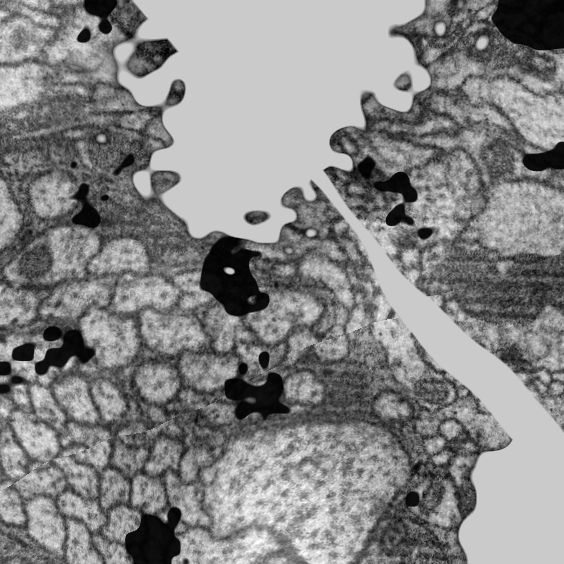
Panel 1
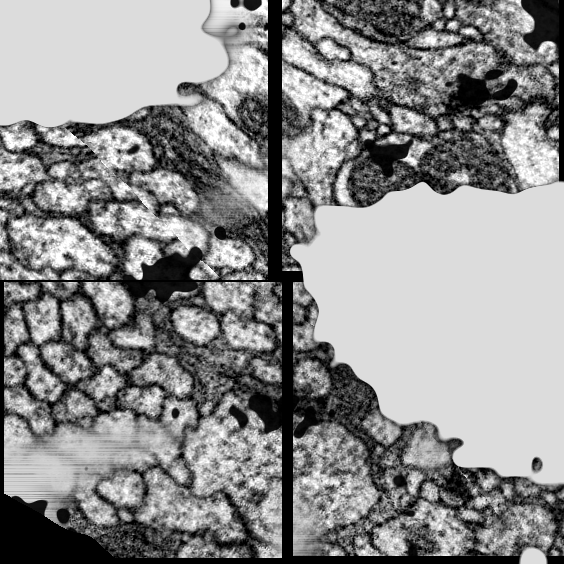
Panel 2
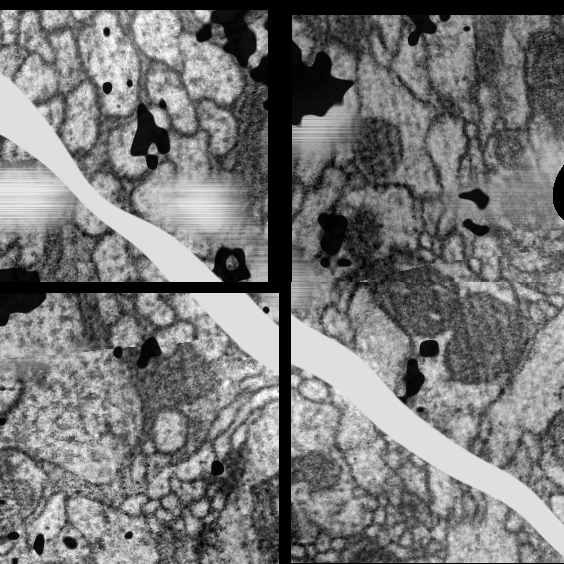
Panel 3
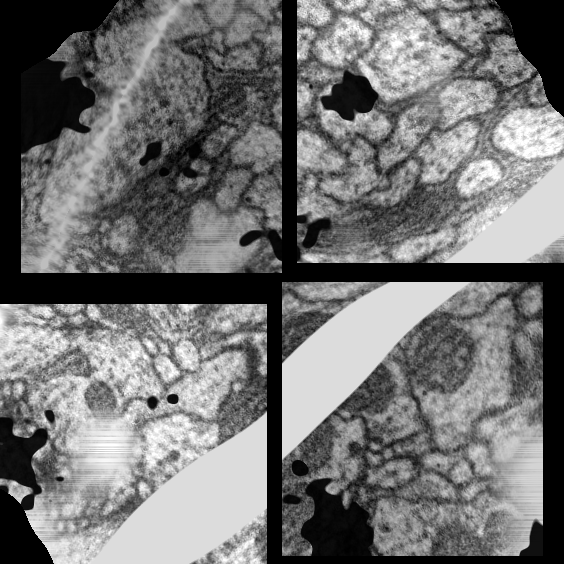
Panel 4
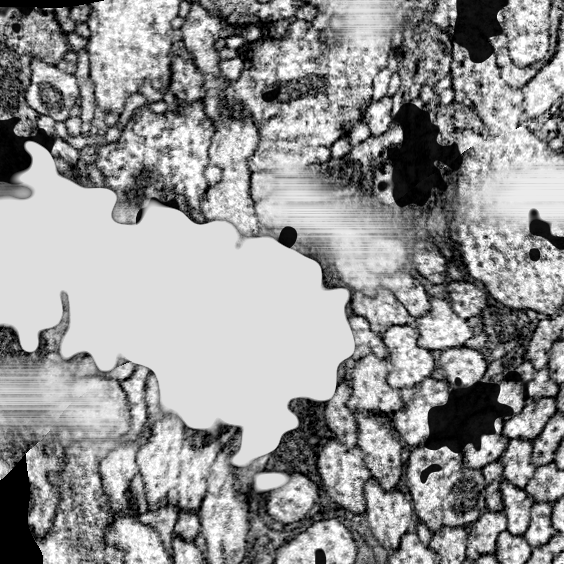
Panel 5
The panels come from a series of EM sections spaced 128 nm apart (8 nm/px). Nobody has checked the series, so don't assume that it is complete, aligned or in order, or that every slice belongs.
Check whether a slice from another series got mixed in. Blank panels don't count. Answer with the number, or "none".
none

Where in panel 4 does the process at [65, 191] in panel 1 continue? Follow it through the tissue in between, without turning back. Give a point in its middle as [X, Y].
[477, 176]

